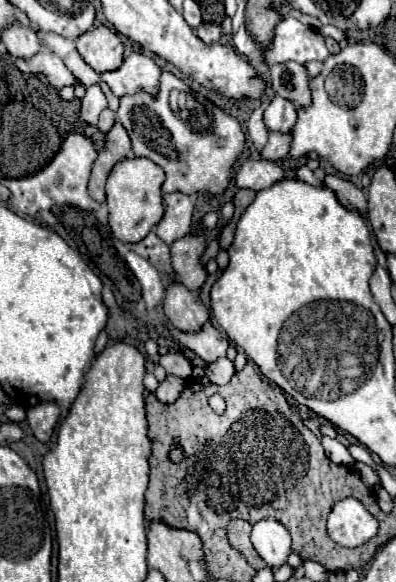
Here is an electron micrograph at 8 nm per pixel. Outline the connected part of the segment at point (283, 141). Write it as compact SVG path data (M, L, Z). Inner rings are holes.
M269 132L269 140L267 140L265 148L261 150L261 158L273 160L273 162L281 160L289 152L289 142L291 142L291 134Z

